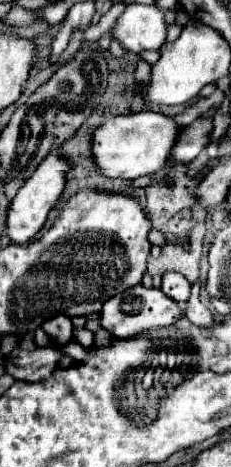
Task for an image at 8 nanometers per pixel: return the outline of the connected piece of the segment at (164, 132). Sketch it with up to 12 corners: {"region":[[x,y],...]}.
{"region":[[144,109],[92,133],[104,177],[136,179],[168,165],[172,117]]}

